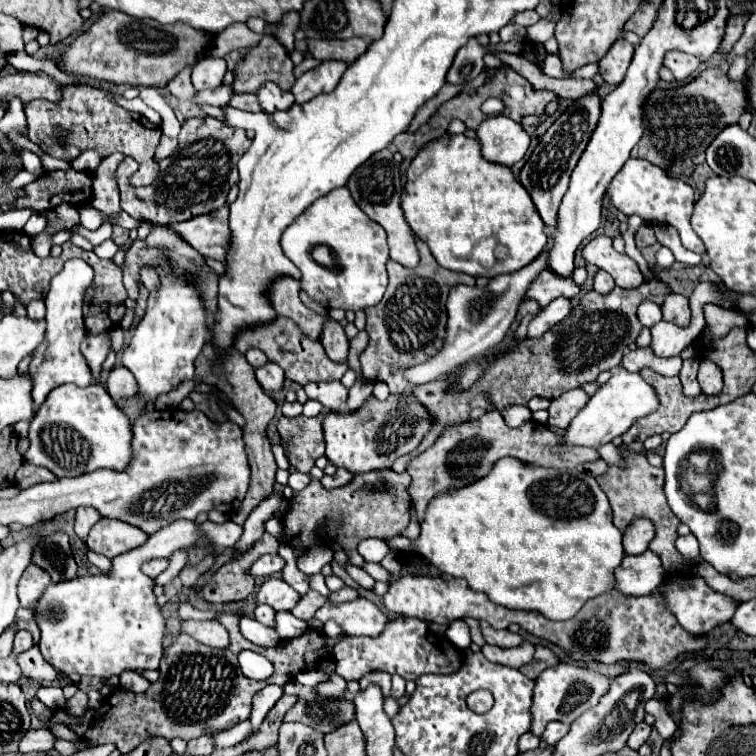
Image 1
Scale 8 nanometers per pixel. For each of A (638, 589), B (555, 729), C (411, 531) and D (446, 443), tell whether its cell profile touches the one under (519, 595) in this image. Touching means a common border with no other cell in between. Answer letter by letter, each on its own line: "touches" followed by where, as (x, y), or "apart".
A: touches (615, 570)
B: apart
C: touches (415, 538)
D: touches (489, 472)

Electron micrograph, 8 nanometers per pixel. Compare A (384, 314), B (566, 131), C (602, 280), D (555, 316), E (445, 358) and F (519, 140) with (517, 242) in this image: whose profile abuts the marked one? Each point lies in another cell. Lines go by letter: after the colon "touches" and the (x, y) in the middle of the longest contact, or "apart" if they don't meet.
A: touches (442, 265)
B: touches (533, 204)
C: apart
D: apart
E: touches (518, 270)
F: touches (486, 159)

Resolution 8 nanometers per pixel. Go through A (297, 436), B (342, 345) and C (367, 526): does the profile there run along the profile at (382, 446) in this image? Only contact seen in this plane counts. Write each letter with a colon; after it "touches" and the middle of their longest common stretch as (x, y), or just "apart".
A: touches (324, 438)
B: apart
C: touches (371, 471)

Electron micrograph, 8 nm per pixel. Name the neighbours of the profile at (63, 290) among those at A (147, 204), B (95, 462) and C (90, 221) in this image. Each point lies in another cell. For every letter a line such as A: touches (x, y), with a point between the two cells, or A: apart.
A: apart
B: touches (62, 385)
C: apart

